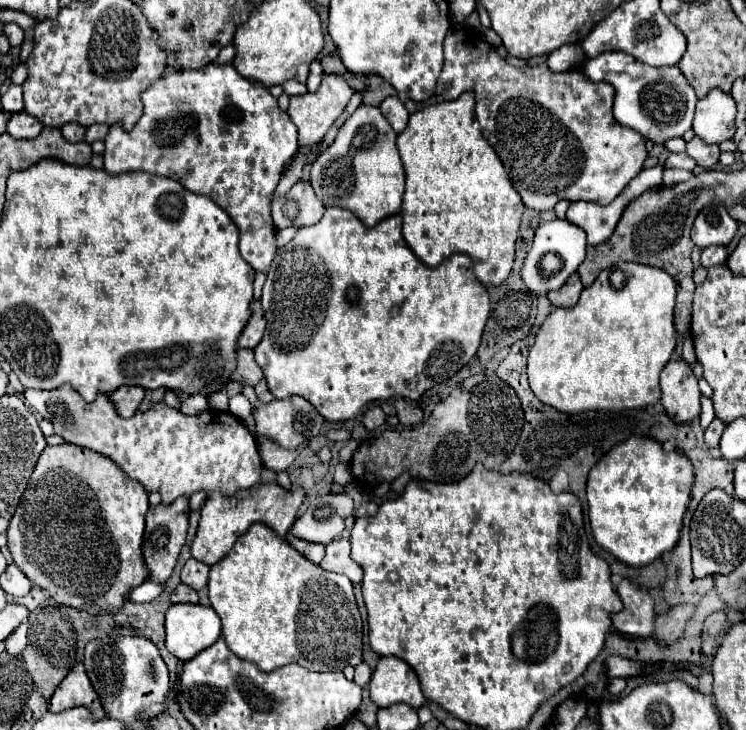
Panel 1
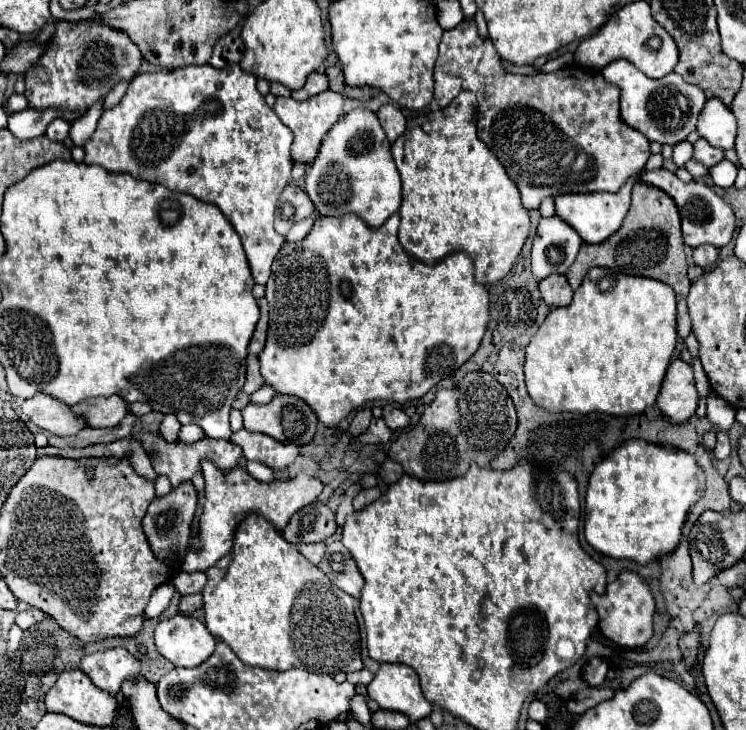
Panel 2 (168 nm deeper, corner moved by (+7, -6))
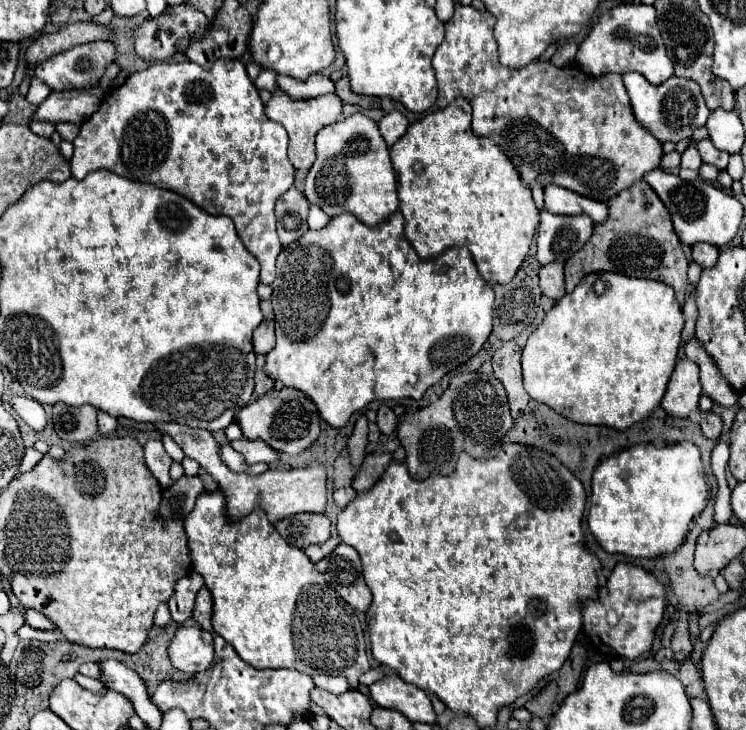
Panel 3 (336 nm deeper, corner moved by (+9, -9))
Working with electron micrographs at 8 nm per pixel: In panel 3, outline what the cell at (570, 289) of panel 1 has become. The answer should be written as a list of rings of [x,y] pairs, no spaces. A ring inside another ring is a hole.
[[[552,262],[552,264],[540,268],[540,288],[542,288],[542,294],[552,298],[552,300],[560,300],[566,294],[562,268],[564,268],[562,262]]]

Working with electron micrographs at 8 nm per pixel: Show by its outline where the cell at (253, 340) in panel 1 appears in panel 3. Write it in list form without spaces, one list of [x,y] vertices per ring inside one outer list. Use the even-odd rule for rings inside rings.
[[[262,300],[260,308],[264,314],[264,320],[254,332],[254,352],[268,354],[274,348],[274,312],[270,306],[270,300]]]

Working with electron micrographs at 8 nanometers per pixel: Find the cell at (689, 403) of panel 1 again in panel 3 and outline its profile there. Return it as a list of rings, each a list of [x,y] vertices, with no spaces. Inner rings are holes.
[[[680,360],[672,372],[660,404],[668,414],[676,418],[686,418],[692,410],[698,408],[700,394],[702,390],[698,382],[698,366],[692,360]]]

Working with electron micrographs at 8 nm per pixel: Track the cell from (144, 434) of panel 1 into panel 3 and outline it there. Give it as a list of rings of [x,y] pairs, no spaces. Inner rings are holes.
[[[18,396],[10,402],[10,406],[14,408],[14,412],[34,430],[44,430],[46,424],[48,424],[48,416],[44,412],[44,406],[34,400],[34,398],[24,398],[24,396]]]

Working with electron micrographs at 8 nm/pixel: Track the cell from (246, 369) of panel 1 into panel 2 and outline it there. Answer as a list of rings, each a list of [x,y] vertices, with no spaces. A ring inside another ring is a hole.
[[[248,355],[248,373],[246,373],[246,385],[244,385],[244,393],[252,395],[254,391],[258,391],[264,385],[264,379],[260,375],[260,365],[258,365],[258,357],[256,355]]]

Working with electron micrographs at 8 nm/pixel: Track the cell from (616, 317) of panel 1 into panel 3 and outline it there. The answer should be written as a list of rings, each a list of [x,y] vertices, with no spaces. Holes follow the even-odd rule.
[[[596,272],[596,274],[588,274],[582,278],[582,282],[574,288],[574,292],[566,294],[562,300],[558,300],[552,310],[546,314],[544,322],[530,334],[524,350],[522,350],[522,370],[524,370],[524,388],[530,394],[532,400],[550,406],[552,410],[560,412],[562,416],[568,416],[570,420],[576,420],[580,424],[604,424],[610,428],[618,428],[618,430],[626,430],[628,426],[632,426],[634,422],[644,420],[654,406],[660,404],[666,384],[670,380],[670,374],[674,370],[676,364],[676,354],[678,354],[678,346],[680,346],[680,330],[684,326],[684,318],[682,318],[682,310],[676,302],[676,296],[672,292],[672,288],[668,288],[666,284],[660,284],[656,280],[644,280],[644,278],[630,278],[630,276],[622,276],[616,272]]]

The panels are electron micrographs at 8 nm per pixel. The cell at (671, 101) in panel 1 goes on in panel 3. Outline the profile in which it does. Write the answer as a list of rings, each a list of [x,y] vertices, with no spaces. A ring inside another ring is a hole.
[[[628,72],[622,76],[624,86],[630,96],[632,112],[638,124],[648,128],[648,132],[660,140],[660,142],[680,142],[692,136],[692,132],[706,124],[708,120],[708,106],[704,104],[704,98],[700,94],[700,86],[696,86],[688,78],[668,78],[660,86],[652,86],[640,72]]]

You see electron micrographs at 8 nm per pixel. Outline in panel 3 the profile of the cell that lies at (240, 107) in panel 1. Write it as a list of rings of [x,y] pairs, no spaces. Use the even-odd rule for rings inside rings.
[[[190,60],[158,62],[134,72],[122,86],[102,98],[98,112],[80,126],[80,134],[72,144],[74,156],[70,168],[76,180],[104,168],[134,182],[148,182],[178,192],[208,214],[232,218],[240,240],[260,262],[260,282],[272,284],[274,262],[282,250],[276,234],[274,202],[294,184],[294,166],[286,156],[286,130],[266,116],[260,94],[240,60],[216,60],[210,70]]]

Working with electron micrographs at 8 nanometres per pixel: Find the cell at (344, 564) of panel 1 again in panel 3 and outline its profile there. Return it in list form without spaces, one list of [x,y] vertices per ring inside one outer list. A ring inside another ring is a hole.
[[[338,544],[330,556],[316,562],[316,570],[352,608],[368,610],[372,594],[364,582],[360,558],[352,546]]]

